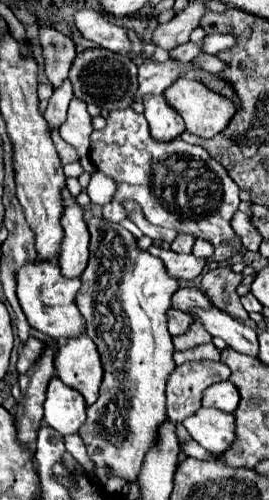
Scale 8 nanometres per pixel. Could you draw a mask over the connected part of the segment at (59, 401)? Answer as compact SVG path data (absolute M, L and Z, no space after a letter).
M57 377L49 381L43 415L43 421L49 427L59 431L61 435L77 433L79 427L85 423L85 409L87 405L81 399L79 391L73 391Z

